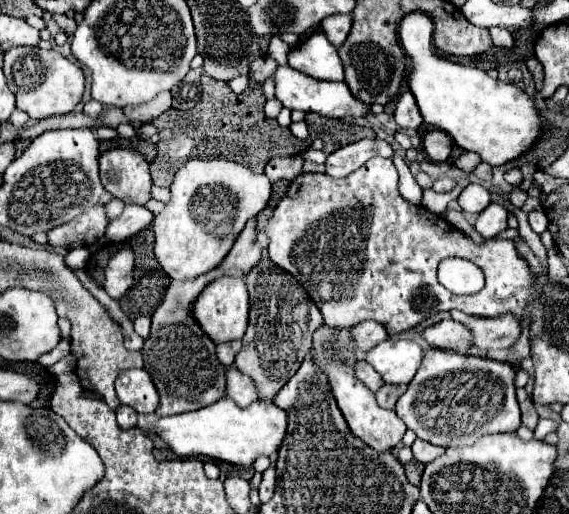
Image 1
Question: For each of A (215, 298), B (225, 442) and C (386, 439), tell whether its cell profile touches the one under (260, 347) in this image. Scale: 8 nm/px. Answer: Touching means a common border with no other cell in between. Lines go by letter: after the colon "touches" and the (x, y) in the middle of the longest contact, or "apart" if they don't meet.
A: touches (248, 309)
B: touches (265, 399)
C: touches (312, 337)

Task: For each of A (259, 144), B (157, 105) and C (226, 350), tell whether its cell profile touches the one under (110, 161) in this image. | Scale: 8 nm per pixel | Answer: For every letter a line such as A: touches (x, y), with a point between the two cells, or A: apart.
A: touches (150, 173)
B: apart
C: apart

